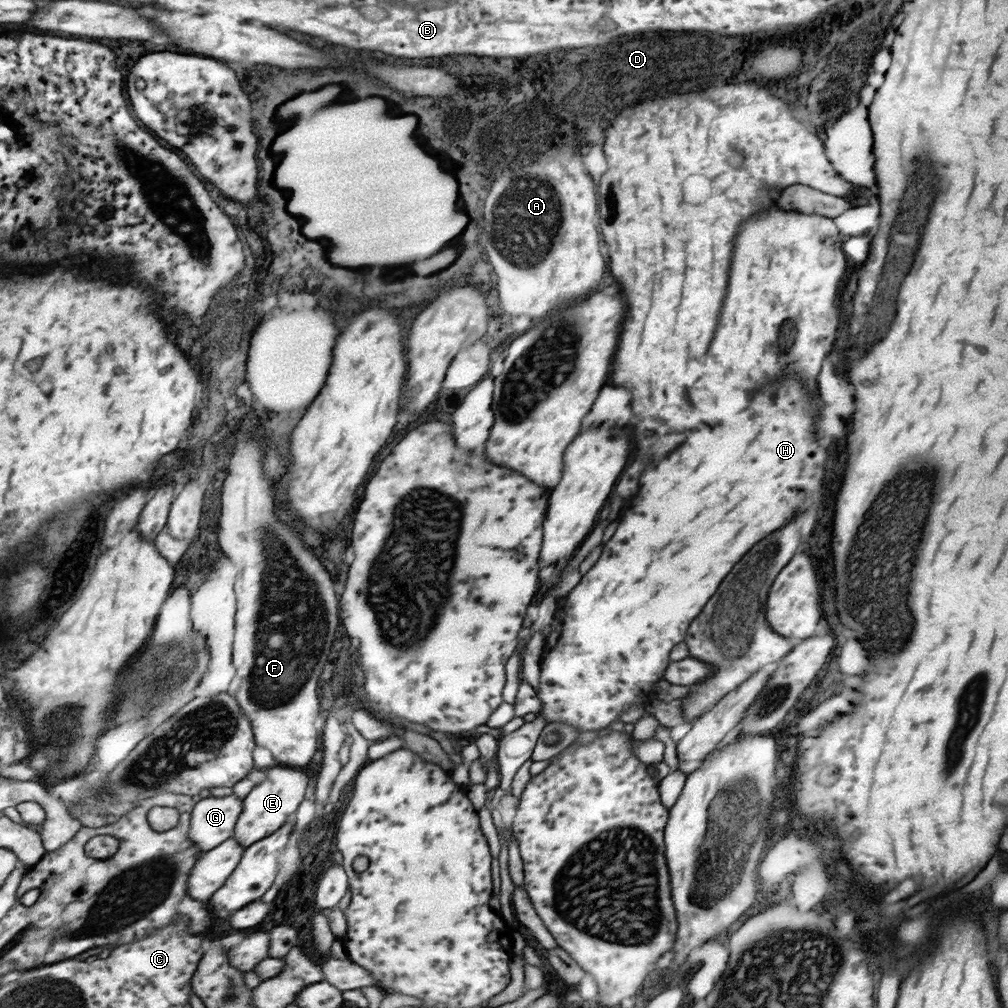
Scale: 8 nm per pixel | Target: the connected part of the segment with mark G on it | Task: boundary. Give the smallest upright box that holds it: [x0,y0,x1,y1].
[189,793,245,852]

